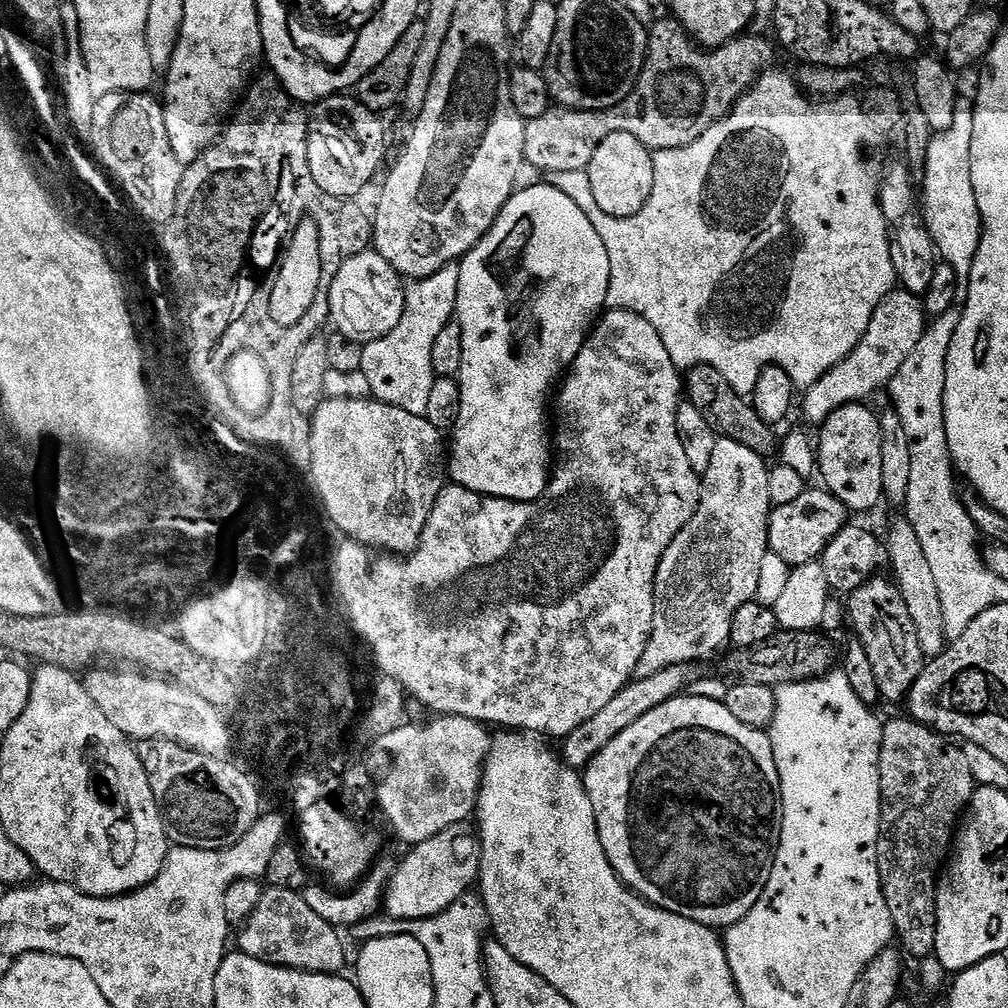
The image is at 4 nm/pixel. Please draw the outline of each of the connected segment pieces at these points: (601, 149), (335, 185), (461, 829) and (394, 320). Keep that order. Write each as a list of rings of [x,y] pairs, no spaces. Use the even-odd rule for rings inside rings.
[[[615,132],[600,143],[586,169],[598,206],[611,216],[627,216],[636,212],[654,190],[653,153],[634,134]]]
[[[337,94],[321,100],[311,109],[308,126],[309,164],[313,182],[326,196],[356,198],[384,164],[388,136],[377,113],[352,94]]]
[[[468,822],[455,824],[442,830],[442,834],[434,834],[434,838],[415,845],[409,851],[412,853],[395,865],[382,901],[391,919],[421,920],[436,916],[466,895],[471,884],[473,887],[477,883],[482,849],[479,835],[470,825]]]
[[[374,250],[347,257],[341,264],[344,265],[340,268],[340,276],[333,278],[332,289],[328,292],[328,308],[336,323],[335,331],[361,346],[390,334],[404,313],[406,288],[400,273]]]

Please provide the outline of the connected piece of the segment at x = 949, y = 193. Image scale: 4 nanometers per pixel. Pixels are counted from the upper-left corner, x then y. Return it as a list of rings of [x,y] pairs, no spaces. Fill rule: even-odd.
[[[959,105],[950,130],[935,133],[928,147],[925,164],[924,192],[922,188],[922,210],[926,230],[936,244],[939,257],[957,271],[957,299],[967,299],[973,260],[981,244],[983,220],[978,210],[972,178],[971,150],[973,146],[973,114],[971,105]]]

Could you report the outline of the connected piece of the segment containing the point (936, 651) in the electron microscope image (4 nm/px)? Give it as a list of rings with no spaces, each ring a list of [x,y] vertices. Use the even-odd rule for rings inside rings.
[[[900,518],[890,528],[886,545],[889,554],[889,565],[894,570],[894,580],[897,588],[903,596],[903,600],[908,608],[910,618],[912,618],[920,640],[920,646],[925,657],[940,656],[947,648],[948,639],[945,634],[944,612],[940,594],[936,584],[936,578],[931,573],[930,562],[923,553],[922,542],[918,539],[911,523],[906,518]]]

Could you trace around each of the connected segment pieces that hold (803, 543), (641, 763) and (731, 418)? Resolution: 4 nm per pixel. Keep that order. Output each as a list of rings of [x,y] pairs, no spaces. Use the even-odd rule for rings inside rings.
[[[824,488],[805,489],[801,497],[785,506],[774,506],[768,519],[769,551],[789,565],[798,567],[819,559],[838,533],[849,523],[850,511],[834,494]]]
[[[681,694],[650,710],[650,714],[638,718],[634,726],[626,726],[626,730],[622,730],[609,746],[588,763],[582,779],[591,806],[594,807],[599,838],[602,839],[609,862],[620,875],[620,879],[649,903],[665,908],[668,912],[677,912],[682,918],[696,920],[707,928],[727,930],[746,918],[758,898],[762,898],[780,845],[780,779],[774,762],[772,738],[767,731],[738,722],[738,718],[734,718],[734,714],[730,714],[730,710],[726,710],[723,703],[706,697]]]
[[[704,365],[689,369],[684,380],[684,388],[689,403],[692,403],[703,414],[717,437],[736,441],[753,450],[765,460],[771,459],[771,455],[777,453],[780,440],[774,434],[775,429],[765,423],[751,401],[738,395],[733,387],[726,382],[726,378],[718,373],[718,370]]]

